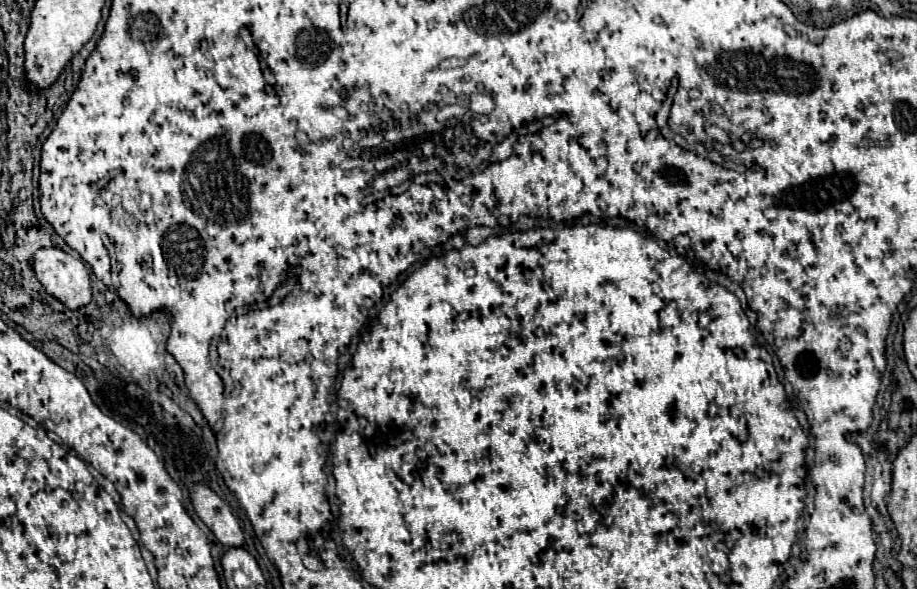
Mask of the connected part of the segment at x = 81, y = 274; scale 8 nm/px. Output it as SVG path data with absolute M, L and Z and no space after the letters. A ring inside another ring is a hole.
M51 247L33 255L33 271L49 295L69 309L85 307L91 301L89 271L83 261Z

